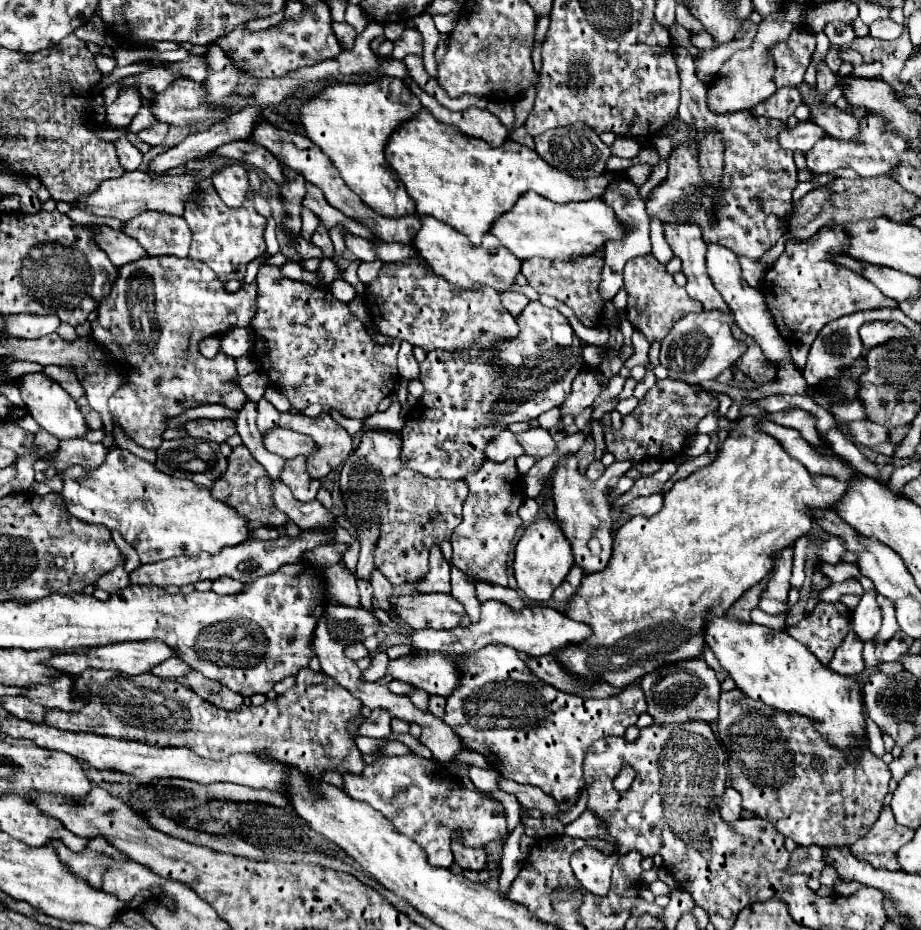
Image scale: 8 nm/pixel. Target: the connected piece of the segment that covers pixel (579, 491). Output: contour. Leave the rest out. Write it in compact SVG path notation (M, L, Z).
M573 454L563 456L555 466L555 474L551 478L553 496L555 496L555 514L561 522L563 534L571 542L575 562L585 572L603 570L607 566L609 558L611 558L611 544L613 544L611 526L613 526L613 520L611 520L611 506L609 506L607 496L605 496L605 488L607 488L607 482L611 478L615 478L615 476L619 478L631 468L633 468L631 462L615 462L605 470L605 474L599 480L591 482L579 472L577 458Z

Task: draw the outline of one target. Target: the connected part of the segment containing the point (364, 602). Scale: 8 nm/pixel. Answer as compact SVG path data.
M357 579L357 586L359 590L361 607L365 609L370 609L373 596L373 588L371 584L369 582Z

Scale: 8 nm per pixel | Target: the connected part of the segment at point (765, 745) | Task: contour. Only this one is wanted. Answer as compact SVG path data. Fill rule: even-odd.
M737 688L720 694L717 732L723 746L729 752L731 786L741 794L743 808L755 812L759 818L767 822L773 824L777 822L777 830L783 836L793 838L795 844L799 846L817 844L823 848L841 844L851 846L859 838L863 838L879 818L879 812L883 808L883 798L887 794L887 786L891 780L891 772L887 764L881 758L877 758L871 750L869 752L865 750L861 760L851 760L837 748L829 746L817 734L815 724L811 720L805 720L799 714L773 710L767 704L755 708L755 700L749 700ZM747 710L749 718L743 720Z

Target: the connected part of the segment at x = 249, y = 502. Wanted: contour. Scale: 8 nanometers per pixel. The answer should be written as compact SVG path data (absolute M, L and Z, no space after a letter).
M237 446L233 448L233 454L229 456L229 468L227 472L213 484L211 494L217 500L223 500L225 504L233 506L239 514L243 514L247 520L257 520L265 526L281 526L285 524L289 518L287 514L283 514L281 510L275 508L273 500L271 500L271 478L267 476L265 468L251 456L251 452L245 446Z

